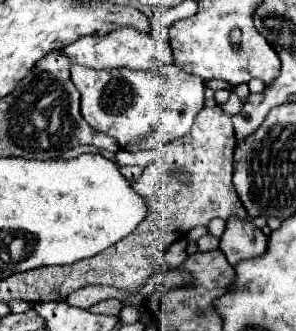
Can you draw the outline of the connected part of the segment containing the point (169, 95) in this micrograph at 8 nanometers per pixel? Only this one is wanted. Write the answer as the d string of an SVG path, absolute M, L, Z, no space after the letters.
M70 66L72 82L82 96L82 116L98 132L112 136L124 150L138 152L160 148L182 138L204 106L204 82L176 66L162 66L154 72L138 72L128 68L90 70Z

